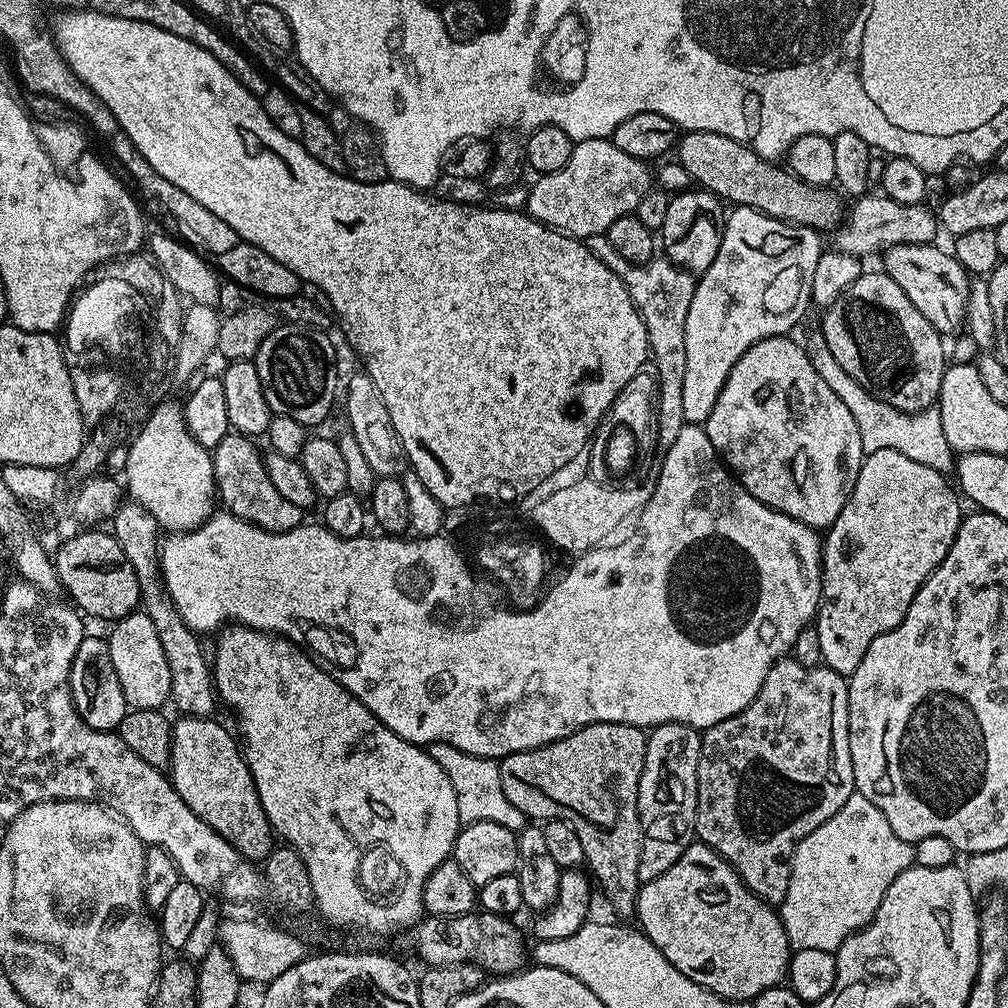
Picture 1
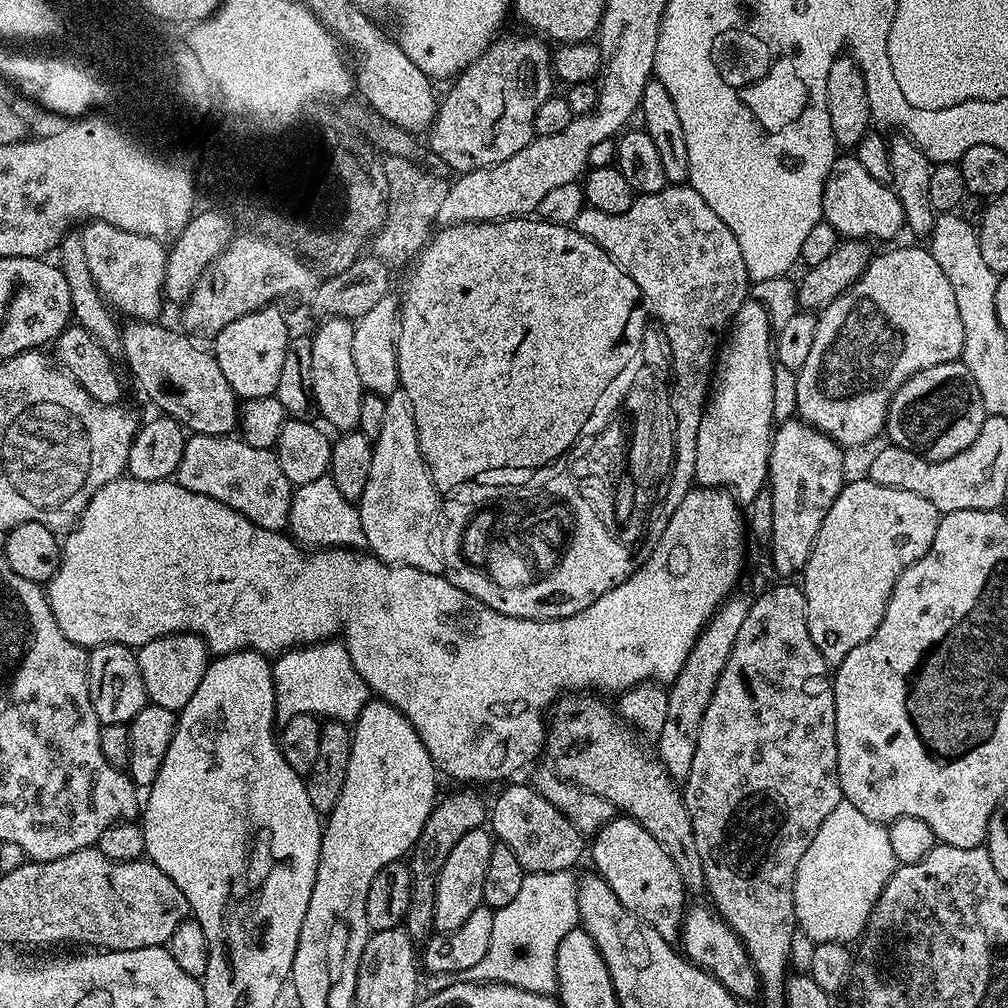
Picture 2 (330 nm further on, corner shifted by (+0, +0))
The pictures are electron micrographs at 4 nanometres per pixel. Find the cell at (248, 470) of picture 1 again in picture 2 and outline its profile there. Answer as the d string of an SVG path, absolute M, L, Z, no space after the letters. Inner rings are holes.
M189 435L184 441L182 462L178 462L178 470L174 477L176 483L194 494L206 494L206 498L214 498L234 510L238 510L250 522L262 526L266 530L284 532L288 528L288 515L292 505L294 485L282 474L282 466L278 462L275 451L271 448L250 446L239 435L230 436L198 436Z

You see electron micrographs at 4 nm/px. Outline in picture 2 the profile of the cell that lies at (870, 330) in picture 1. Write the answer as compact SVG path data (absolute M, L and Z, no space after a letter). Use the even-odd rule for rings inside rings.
M963 362L930 366L918 374L911 376L894 394L888 407L886 436L899 448L910 450L927 460L945 460L954 454L960 454L978 438L978 430L982 430L982 422L986 413L982 394L978 394L978 386L974 386L974 378L970 378L970 370L966 370Z

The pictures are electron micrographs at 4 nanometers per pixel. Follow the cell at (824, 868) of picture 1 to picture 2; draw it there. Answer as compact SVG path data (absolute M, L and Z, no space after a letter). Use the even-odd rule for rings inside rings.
M841 799L840 804L834 806L830 814L826 814L822 826L818 826L818 834L814 834L814 842L810 842L806 854L802 854L802 862L798 862L798 874L794 882L797 929L804 932L816 945L822 942L851 945L852 940L859 941L865 935L868 919L886 882L890 882L897 867L887 827L866 818L862 810L857 810L850 801Z

